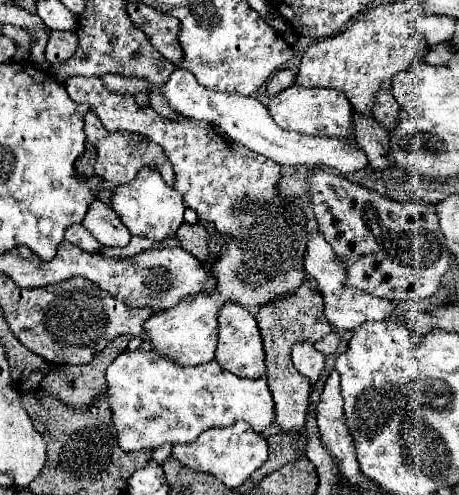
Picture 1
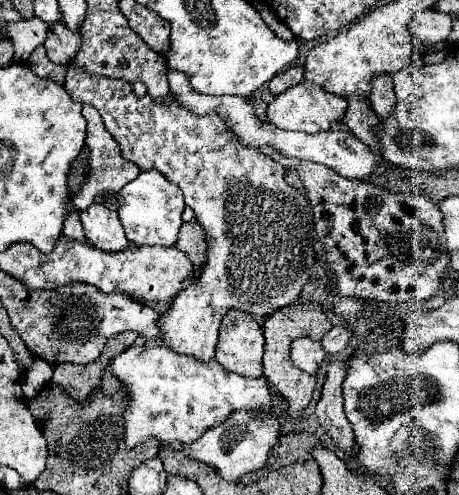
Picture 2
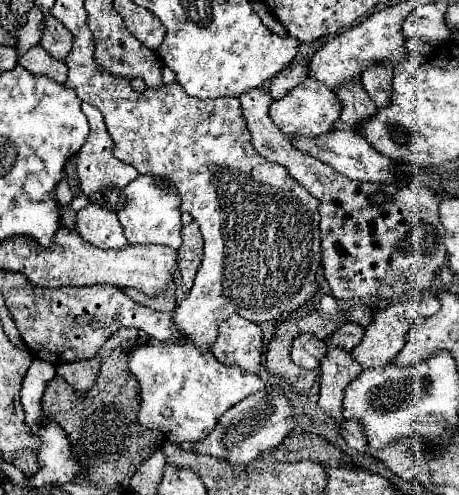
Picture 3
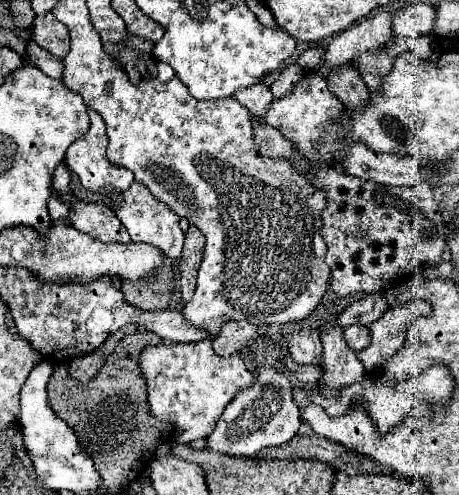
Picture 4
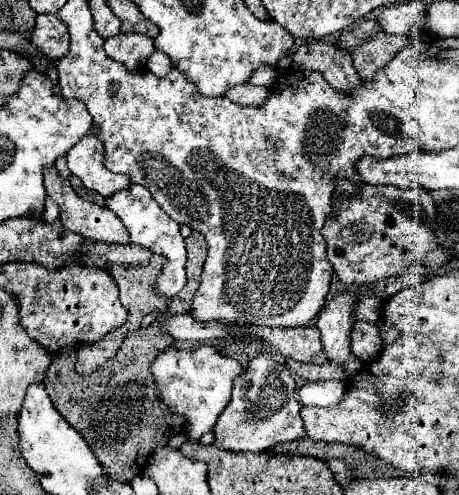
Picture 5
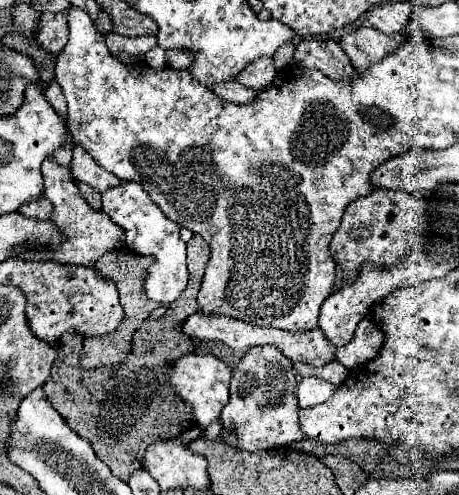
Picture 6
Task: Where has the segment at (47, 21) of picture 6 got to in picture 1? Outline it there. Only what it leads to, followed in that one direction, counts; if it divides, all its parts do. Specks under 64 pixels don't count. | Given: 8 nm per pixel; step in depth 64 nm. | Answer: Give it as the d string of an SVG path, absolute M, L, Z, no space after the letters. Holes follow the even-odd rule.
M50 32L48 46L46 46L46 62L56 64L68 60L76 50L76 32Z

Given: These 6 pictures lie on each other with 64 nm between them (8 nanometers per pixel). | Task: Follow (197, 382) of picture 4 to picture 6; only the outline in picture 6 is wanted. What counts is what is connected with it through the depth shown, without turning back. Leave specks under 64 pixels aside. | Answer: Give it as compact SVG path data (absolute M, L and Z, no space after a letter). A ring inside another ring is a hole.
M190 352L182 358L176 358L174 362L166 364L166 380L174 388L174 392L180 396L180 400L194 410L194 424L202 430L206 430L212 422L220 418L222 408L228 404L228 386L230 386L232 368L222 362L214 354L198 354Z

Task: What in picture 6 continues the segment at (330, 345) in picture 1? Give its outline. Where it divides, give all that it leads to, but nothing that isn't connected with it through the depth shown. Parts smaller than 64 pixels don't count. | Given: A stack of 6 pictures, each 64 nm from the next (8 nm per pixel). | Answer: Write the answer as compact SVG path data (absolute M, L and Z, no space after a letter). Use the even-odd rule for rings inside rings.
M368 318L360 320L354 332L354 338L350 344L338 350L336 358L346 366L346 368L356 368L360 364L366 364L368 360L374 360L382 348L384 342L384 332Z

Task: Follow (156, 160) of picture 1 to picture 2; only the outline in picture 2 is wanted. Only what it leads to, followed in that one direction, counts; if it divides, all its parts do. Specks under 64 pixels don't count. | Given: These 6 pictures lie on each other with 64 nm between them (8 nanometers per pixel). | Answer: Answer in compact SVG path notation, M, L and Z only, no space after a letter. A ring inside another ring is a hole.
M84 104L82 114L84 114L86 122L88 122L86 146L90 148L90 172L88 172L88 180L84 182L82 190L76 194L74 204L76 204L76 208L82 208L82 210L84 210L84 208L88 208L88 206L94 202L94 198L96 198L98 192L124 188L128 182L132 182L132 180L138 176L140 168L138 168L134 162L124 160L124 154L122 154L122 150L120 150L120 144L116 142L116 138L114 138L112 134L108 134L108 130L104 128L104 122L102 122L100 114L96 112L96 108Z

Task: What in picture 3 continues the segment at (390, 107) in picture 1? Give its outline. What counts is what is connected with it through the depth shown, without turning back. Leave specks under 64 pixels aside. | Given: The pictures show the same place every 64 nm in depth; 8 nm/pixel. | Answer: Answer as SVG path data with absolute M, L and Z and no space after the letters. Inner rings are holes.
M374 64L364 70L362 86L376 104L376 108L386 108L392 100L392 66Z

